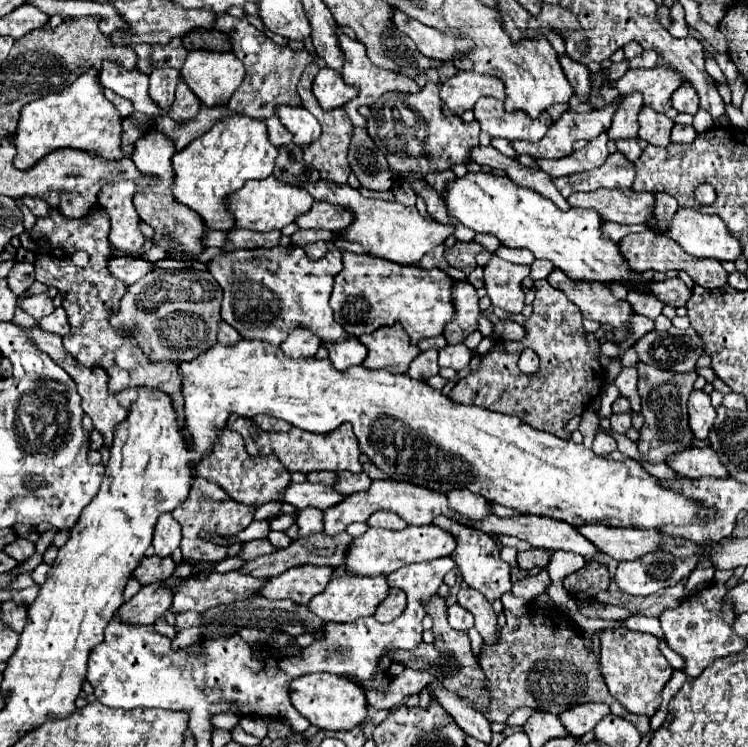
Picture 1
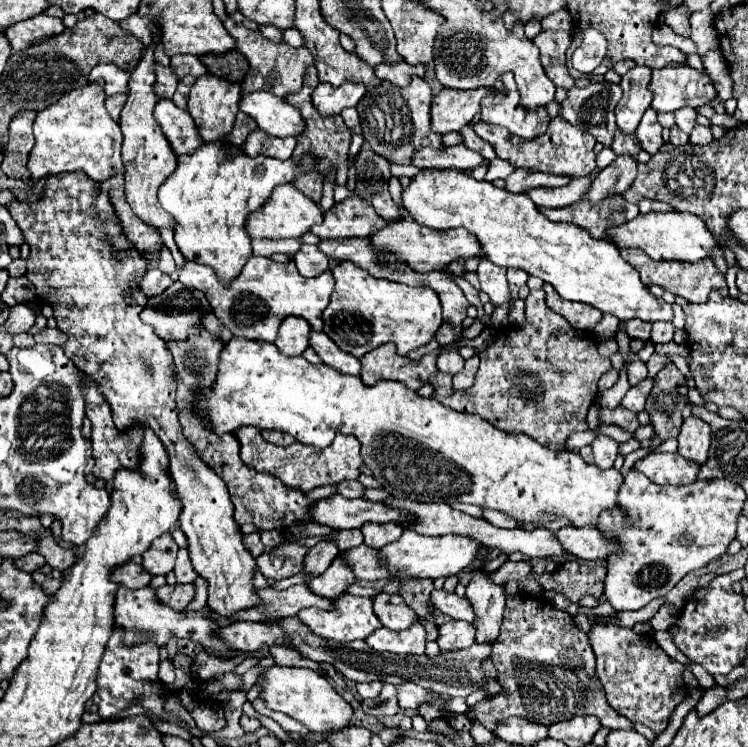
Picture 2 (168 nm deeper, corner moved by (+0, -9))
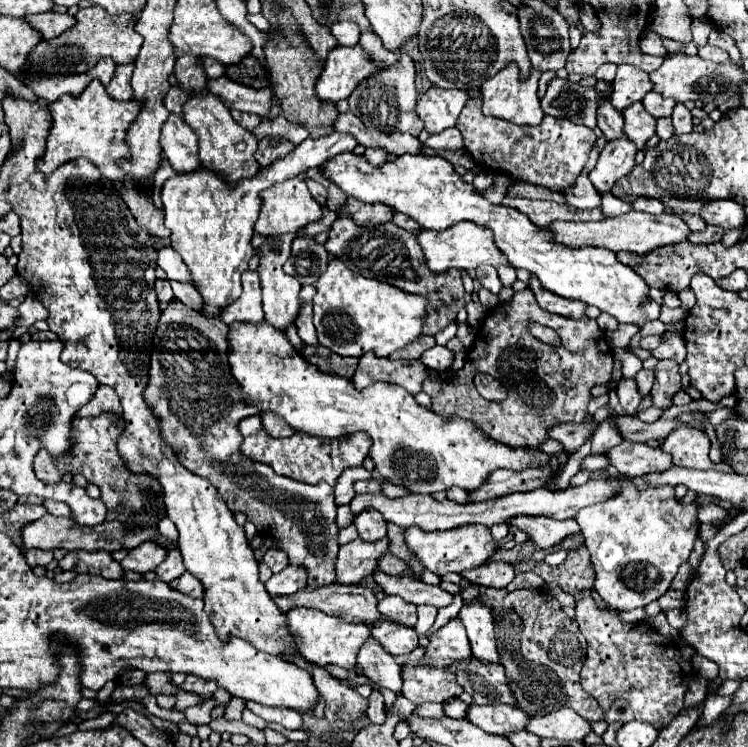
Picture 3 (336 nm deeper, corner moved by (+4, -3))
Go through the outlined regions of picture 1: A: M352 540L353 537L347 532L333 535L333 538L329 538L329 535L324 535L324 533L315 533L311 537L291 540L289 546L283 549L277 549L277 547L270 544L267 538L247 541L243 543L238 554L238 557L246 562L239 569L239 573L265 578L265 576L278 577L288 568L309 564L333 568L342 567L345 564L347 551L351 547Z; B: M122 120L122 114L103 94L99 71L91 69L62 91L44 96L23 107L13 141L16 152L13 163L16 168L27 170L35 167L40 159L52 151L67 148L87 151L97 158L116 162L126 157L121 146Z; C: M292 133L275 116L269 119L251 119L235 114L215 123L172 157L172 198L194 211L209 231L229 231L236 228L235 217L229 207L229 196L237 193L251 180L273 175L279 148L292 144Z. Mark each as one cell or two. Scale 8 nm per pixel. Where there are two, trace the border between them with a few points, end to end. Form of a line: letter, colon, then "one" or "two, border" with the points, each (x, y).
A: two, border (277, 550), (264, 553), (246, 562)
B: one
C: two, border (263, 119), (267, 139), (278, 148)

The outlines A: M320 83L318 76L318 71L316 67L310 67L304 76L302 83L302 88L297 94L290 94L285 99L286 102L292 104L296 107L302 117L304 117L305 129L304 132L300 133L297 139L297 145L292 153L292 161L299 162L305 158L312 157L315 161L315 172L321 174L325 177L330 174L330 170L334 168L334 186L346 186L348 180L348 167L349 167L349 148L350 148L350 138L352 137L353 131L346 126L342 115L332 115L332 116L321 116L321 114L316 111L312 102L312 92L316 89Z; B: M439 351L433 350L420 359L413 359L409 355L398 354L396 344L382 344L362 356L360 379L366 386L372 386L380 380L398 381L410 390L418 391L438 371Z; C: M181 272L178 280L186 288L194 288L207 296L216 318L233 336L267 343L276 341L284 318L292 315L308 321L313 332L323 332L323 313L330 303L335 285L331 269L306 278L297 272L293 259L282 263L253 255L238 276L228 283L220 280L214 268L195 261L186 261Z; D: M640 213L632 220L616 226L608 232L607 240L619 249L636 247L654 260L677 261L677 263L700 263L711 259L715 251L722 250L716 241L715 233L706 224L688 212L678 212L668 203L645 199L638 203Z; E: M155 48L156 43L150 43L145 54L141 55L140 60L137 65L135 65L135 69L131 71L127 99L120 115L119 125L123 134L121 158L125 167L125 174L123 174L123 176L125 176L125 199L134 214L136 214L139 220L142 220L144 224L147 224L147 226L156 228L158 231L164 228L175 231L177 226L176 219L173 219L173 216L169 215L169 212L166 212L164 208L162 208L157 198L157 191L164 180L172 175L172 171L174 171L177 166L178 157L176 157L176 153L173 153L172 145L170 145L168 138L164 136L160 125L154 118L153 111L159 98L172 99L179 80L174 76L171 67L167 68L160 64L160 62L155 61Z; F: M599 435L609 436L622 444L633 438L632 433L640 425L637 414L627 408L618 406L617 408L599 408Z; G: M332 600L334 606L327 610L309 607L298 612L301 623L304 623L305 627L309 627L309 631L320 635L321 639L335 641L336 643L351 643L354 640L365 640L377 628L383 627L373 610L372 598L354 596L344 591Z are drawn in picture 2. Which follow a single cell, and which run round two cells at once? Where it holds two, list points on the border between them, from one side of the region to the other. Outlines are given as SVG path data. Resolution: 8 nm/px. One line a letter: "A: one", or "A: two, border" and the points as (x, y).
A: one
B: one
C: one
D: two, border (672, 209), (653, 209), (641, 214)
E: two, border (155, 61), (152, 88), (159, 97)
F: two, border (599, 425), (621, 427), (631, 433)
G: one

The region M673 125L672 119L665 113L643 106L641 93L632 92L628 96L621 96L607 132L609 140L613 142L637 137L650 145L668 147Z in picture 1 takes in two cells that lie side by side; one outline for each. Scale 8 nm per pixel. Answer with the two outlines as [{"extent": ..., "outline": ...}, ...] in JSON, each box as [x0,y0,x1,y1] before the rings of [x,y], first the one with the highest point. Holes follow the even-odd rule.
[{"extent":[607,92,643,140],"outline":[[[632,92],[628,96],[621,96],[617,109],[612,116],[609,129],[607,129],[609,140],[632,139],[639,132],[638,116],[643,107],[643,95]]]},{"extent":[637,106,675,147],"outline":[[[643,106],[638,116],[639,132],[637,138],[644,139],[650,145],[668,147],[671,143],[671,129],[675,125],[665,113],[659,113],[652,107]]]}]

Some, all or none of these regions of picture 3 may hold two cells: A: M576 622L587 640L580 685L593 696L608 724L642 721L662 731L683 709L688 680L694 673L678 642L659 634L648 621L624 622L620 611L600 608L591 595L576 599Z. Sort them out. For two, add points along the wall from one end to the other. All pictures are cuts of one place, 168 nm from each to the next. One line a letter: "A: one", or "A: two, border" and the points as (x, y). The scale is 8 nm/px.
A: one

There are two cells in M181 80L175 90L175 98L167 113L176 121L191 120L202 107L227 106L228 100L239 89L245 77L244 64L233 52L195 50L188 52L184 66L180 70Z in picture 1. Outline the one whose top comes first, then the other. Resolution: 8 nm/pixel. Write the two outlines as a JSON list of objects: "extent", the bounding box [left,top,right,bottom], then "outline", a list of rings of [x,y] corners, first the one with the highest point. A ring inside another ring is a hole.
[{"extent":[180,50,245,107],"outline":[[[195,50],[188,52],[184,66],[180,70],[181,80],[188,84],[203,107],[227,106],[228,100],[239,89],[245,77],[244,64],[233,52],[214,52]]]},{"extent":[167,80,203,121],"outline":[[[180,80],[175,90],[173,104],[167,114],[176,121],[191,120],[202,107],[203,105],[188,84],[184,83],[184,80]]]}]

